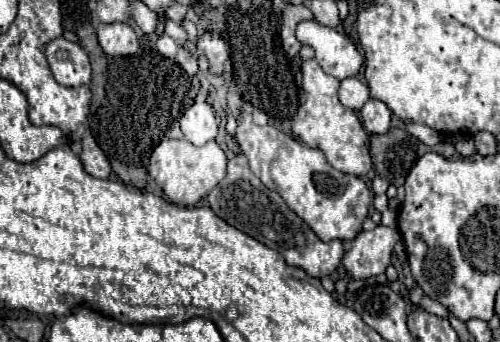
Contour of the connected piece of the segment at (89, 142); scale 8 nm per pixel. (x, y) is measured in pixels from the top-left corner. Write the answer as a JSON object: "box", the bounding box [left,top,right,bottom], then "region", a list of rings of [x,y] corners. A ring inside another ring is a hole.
{"box":[80,136,112,178],"region":[[[86,136],[82,140],[82,154],[80,160],[84,164],[84,170],[96,178],[110,178],[112,168],[108,158],[104,156],[104,152],[100,150],[100,146],[96,144],[96,140],[92,136]]]}

